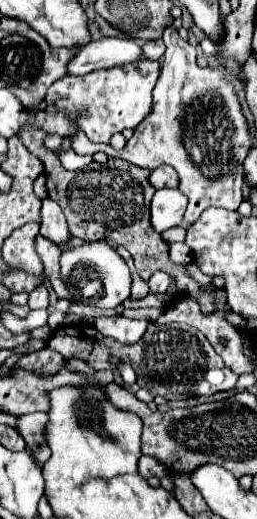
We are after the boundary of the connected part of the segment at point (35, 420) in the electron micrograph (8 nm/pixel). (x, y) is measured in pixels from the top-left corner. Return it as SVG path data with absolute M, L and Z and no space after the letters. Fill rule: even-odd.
M34 412L34 414L24 414L16 422L16 430L24 438L26 446L32 450L34 458L38 464L44 464L44 460L50 458L50 448L46 446L44 440L44 426L48 422L46 412Z

